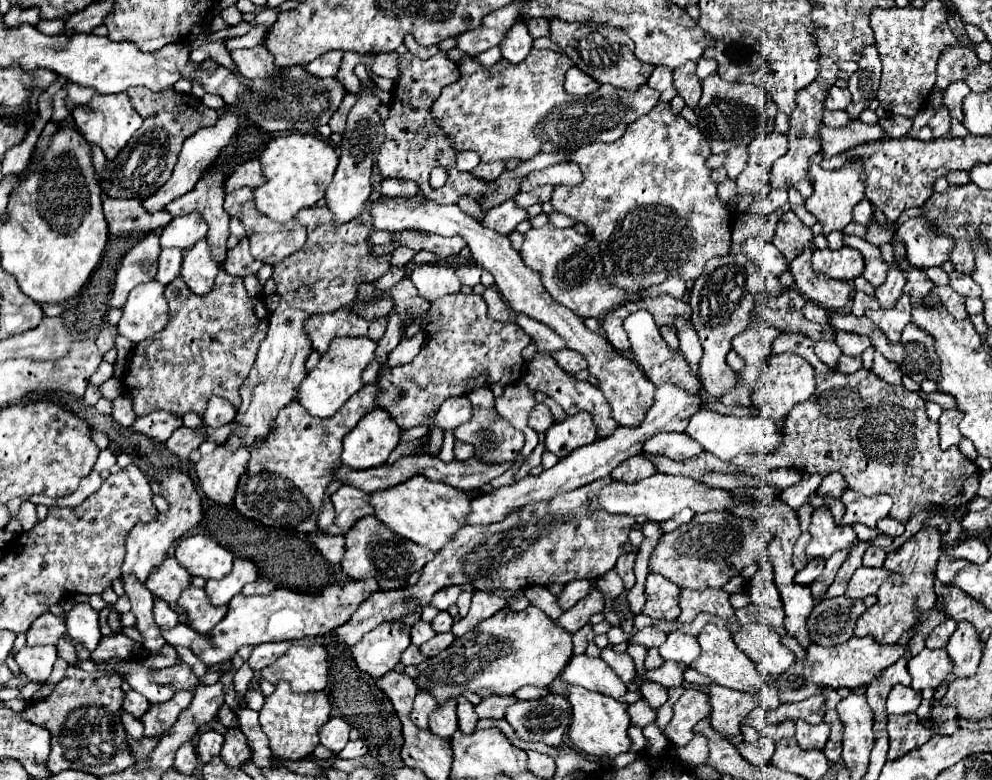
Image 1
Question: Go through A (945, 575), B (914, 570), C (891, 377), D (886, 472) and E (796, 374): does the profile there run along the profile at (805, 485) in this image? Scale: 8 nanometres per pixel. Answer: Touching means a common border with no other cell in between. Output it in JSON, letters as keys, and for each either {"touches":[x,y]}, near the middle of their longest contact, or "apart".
{"A":"apart","B":"apart","C":"apart","D":{"touches":[813,473]},"E":"apart"}

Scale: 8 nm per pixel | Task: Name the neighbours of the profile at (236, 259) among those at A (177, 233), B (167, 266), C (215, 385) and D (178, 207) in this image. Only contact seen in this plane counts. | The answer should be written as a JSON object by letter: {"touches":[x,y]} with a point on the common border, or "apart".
{"A":"apart","B":"apart","C":{"touches":[231,274]},"D":{"touches":[224,258]}}

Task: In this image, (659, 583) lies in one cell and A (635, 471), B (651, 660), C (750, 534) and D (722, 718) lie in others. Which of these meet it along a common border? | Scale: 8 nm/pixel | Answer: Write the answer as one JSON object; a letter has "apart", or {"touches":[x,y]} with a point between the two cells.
{"A":"apart","B":"apart","C":{"touches":[666,577]},"D":"apart"}

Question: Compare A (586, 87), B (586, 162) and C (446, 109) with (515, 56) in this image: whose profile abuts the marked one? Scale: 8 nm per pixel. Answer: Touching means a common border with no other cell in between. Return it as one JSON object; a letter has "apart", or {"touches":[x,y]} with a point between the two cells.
{"A":"apart","B":"apart","C":{"touches":[517,62]}}

